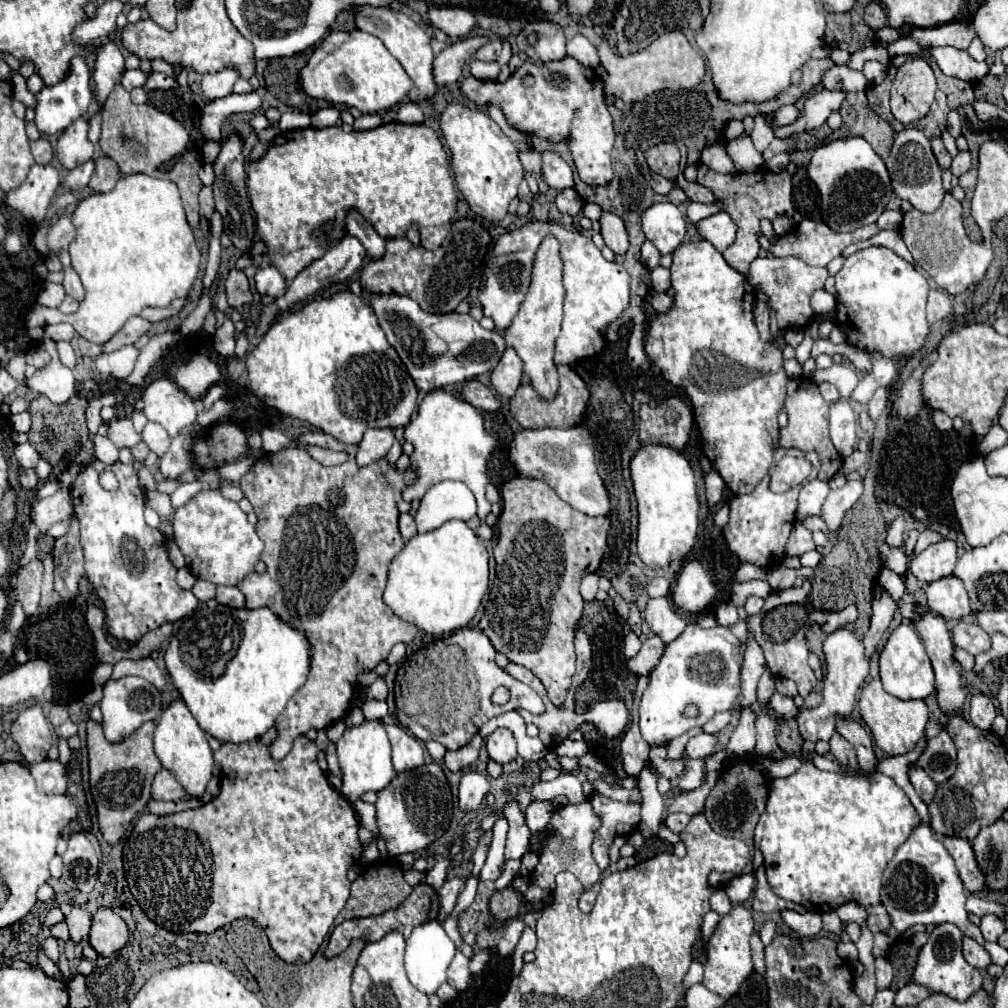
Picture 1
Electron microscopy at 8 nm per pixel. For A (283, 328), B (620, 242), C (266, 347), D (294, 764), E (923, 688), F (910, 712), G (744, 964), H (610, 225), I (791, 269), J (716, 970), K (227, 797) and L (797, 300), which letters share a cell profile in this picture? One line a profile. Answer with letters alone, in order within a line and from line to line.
A C
B H
D K
E
F
G J
I L

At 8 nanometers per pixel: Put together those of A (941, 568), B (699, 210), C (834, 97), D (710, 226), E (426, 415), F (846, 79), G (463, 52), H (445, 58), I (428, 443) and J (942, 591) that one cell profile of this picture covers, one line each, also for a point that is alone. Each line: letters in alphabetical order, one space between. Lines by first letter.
A
B
C
D
E I
F
G H
J

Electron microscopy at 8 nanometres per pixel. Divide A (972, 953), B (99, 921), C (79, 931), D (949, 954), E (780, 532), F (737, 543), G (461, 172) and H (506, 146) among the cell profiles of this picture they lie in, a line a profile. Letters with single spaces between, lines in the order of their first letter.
A
B
C
D
E F
G H

